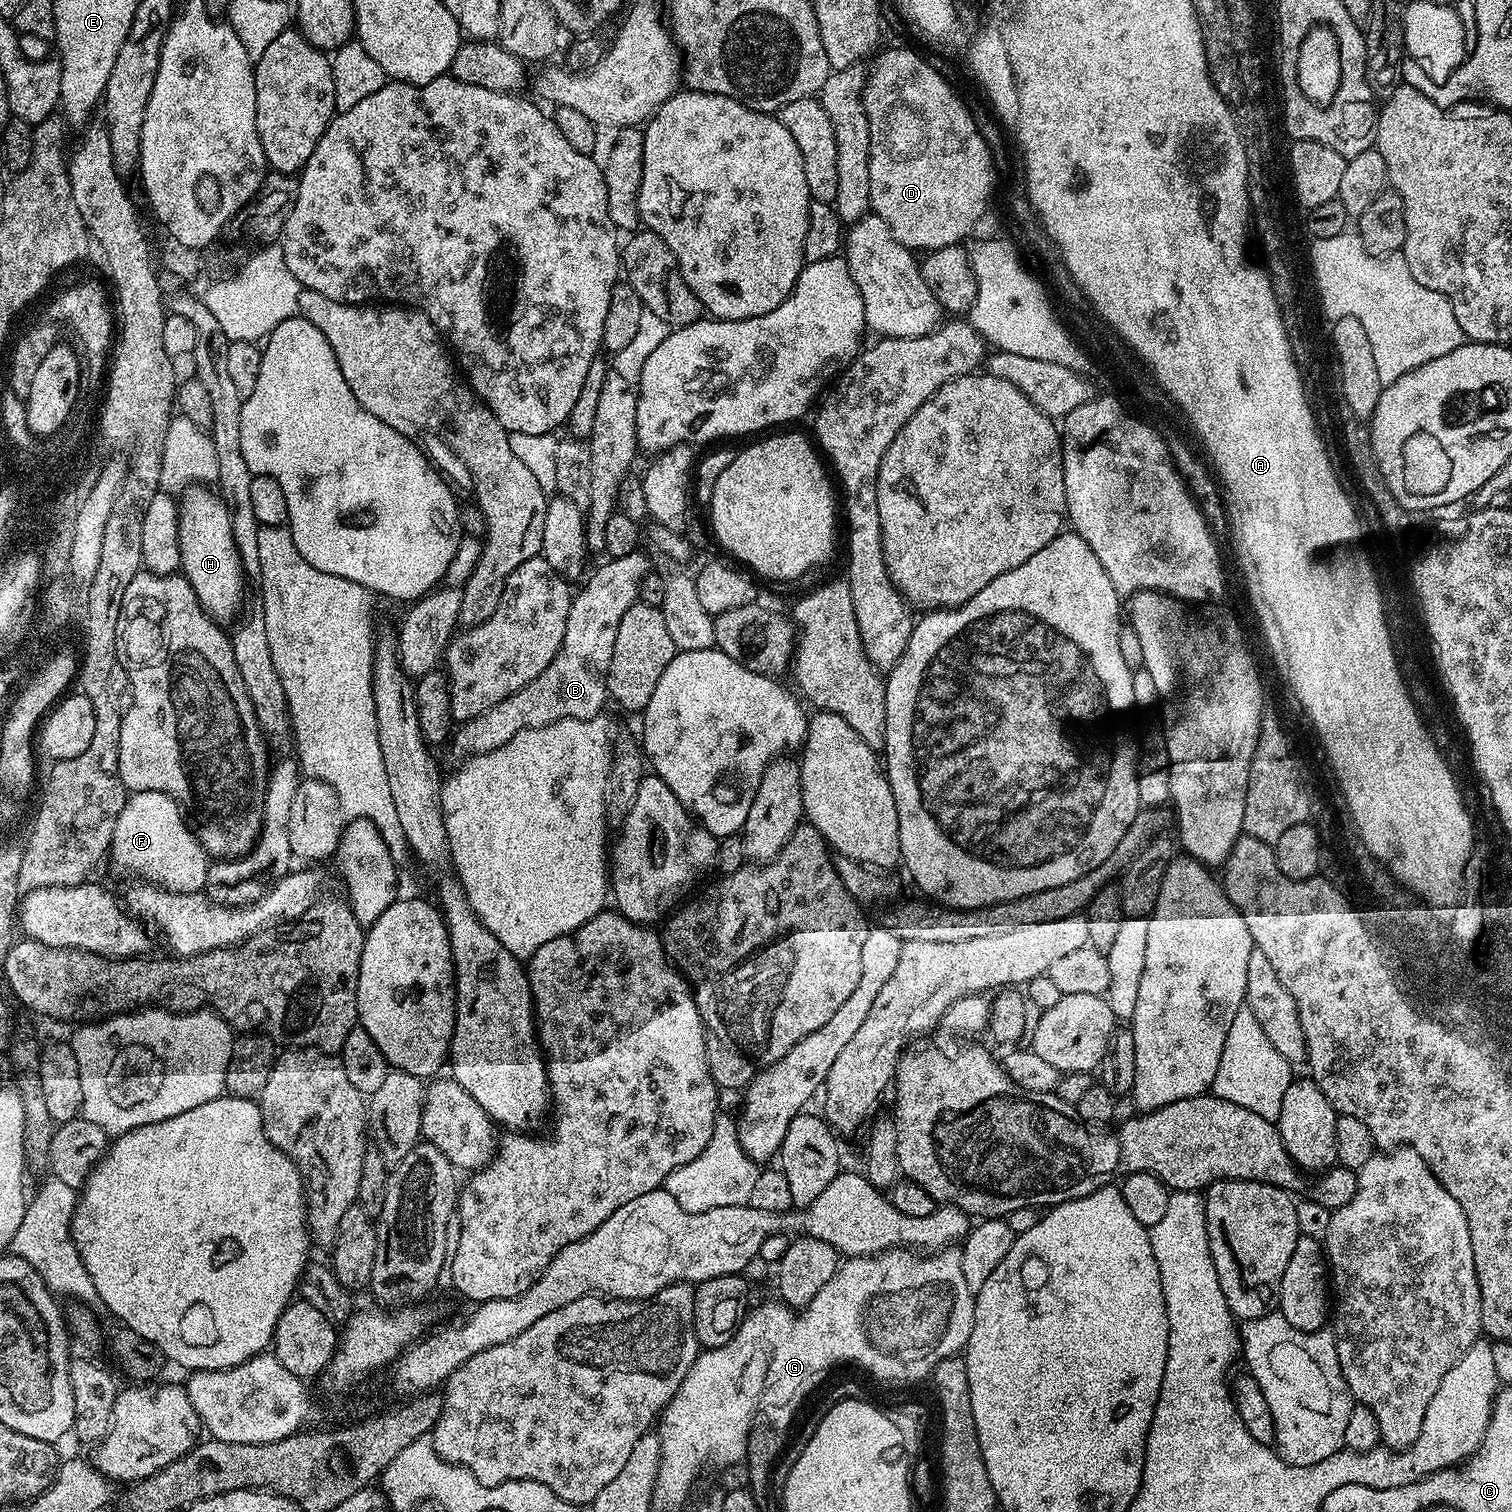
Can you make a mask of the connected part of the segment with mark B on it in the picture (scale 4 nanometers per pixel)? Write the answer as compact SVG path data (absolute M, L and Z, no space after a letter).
M637 550L625 556L605 559L605 564L579 585L580 592L578 588L572 597L570 618L566 618L566 634L562 634L562 646L558 646L558 654L554 654L550 666L546 666L546 670L542 670L542 674L538 674L534 682L522 686L522 690L510 694L510 698L502 698L498 706L490 706L490 710L478 714L472 720L463 721L457 727L460 729L456 728L450 736L454 755L460 756L459 758L481 756L490 750L498 750L498 746L506 746L506 742L510 742L510 738L514 738L514 734L522 730L534 730L563 720L592 720L605 711L604 700L609 699L608 667L614 654L618 622L622 622L622 614L626 614L626 610L630 610L630 606L637 603L642 578L650 571L650 564L642 552Z

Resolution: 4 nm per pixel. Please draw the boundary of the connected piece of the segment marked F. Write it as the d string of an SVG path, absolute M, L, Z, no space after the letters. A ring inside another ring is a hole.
M132 792L122 806L122 814L118 814L118 822L114 826L110 861L116 868L124 872L137 872L140 878L159 882L170 892L199 892L208 883L208 865L210 857L200 845L200 837L195 831L188 829L184 821L185 813L181 805L176 803L170 794L165 792Z

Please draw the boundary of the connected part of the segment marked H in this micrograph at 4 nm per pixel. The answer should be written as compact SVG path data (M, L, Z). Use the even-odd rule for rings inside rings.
M193 486L179 497L178 538L180 539L180 566L200 603L217 622L235 621L245 603L246 577L236 552L230 513L211 487Z

